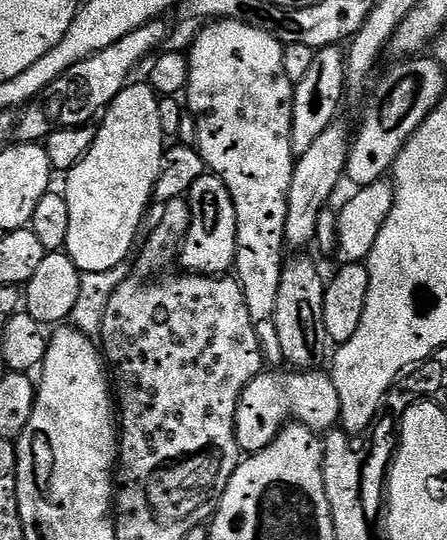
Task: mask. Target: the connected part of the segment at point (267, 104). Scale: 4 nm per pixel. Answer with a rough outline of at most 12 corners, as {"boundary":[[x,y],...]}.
{"boundary":[[215,20],[184,93],[236,206],[232,272],[265,363],[286,248],[294,85],[272,34]]}

